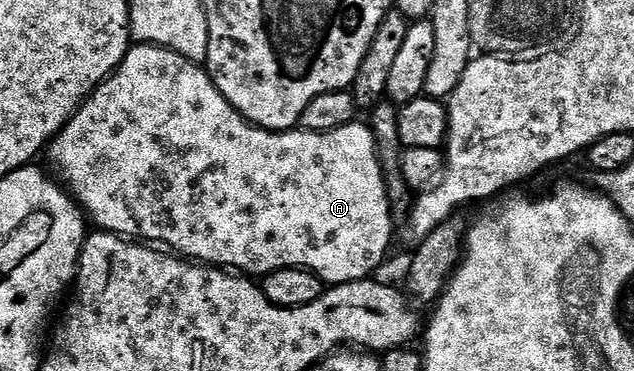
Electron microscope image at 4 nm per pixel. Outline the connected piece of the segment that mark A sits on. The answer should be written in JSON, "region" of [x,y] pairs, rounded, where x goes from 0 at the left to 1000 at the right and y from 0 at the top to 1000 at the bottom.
{"region":[[[213,119],[200,137],[181,197],[132,270],[118,310],[101,334],[98,356],[80,375],[71,404],[71,426],[80,434],[79,456],[88,472],[99,469],[98,488],[104,509],[125,547],[132,580],[148,606],[150,598],[156,606],[151,612],[158,623],[186,631],[202,647],[226,644],[238,658],[256,658],[297,701],[356,722],[364,733],[382,733],[390,744],[420,744],[443,722],[473,717],[478,728],[492,728],[511,765],[536,771],[546,760],[571,760],[590,741],[585,736],[610,695],[610,671],[617,663],[617,620],[620,623],[609,485],[596,437],[596,410],[591,407],[590,356],[584,337],[573,332],[571,340],[569,329],[562,323],[549,340],[511,361],[470,345],[445,356],[412,350],[407,340],[397,340],[364,288],[361,270],[349,259],[315,170],[301,167],[292,151],[257,124]]]}

